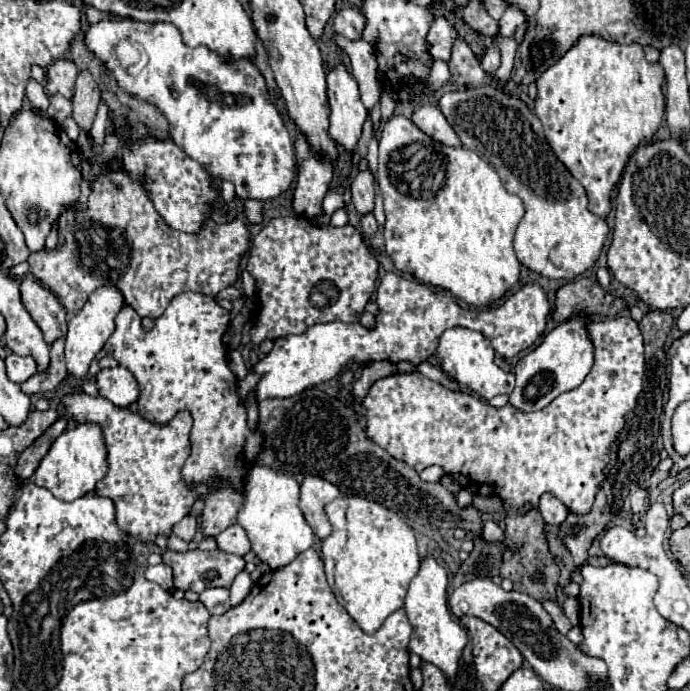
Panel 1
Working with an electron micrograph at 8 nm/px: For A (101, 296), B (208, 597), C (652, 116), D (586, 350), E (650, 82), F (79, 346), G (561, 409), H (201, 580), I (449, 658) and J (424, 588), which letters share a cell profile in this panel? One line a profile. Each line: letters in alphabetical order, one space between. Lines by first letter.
A F
B
C E
D
G
H
I J

